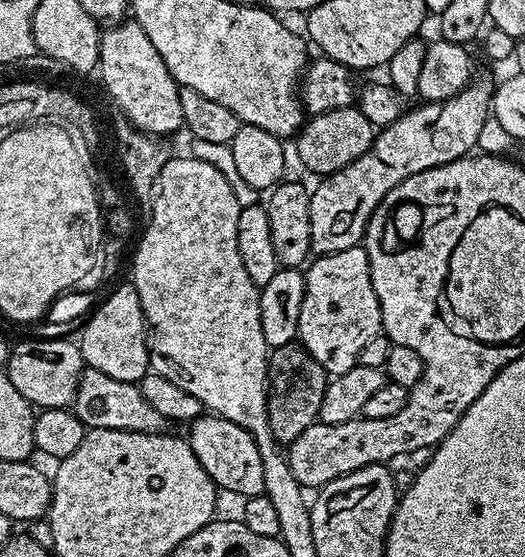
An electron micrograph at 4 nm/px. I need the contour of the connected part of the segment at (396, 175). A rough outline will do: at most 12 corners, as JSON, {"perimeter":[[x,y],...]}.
{"perimeter":[[478,80],[409,107],[311,189],[312,252],[357,247],[384,195],[476,148]]}

